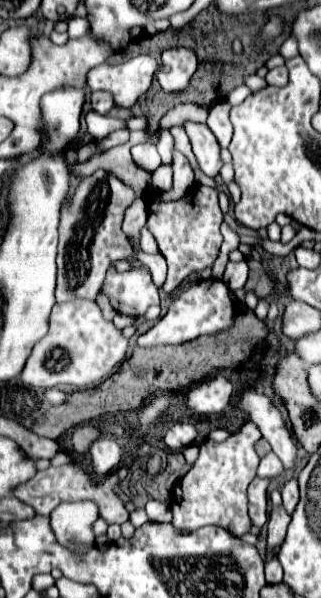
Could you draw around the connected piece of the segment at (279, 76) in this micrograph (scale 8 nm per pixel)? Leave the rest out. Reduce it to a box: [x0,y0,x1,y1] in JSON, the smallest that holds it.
[265,67,287,87]

